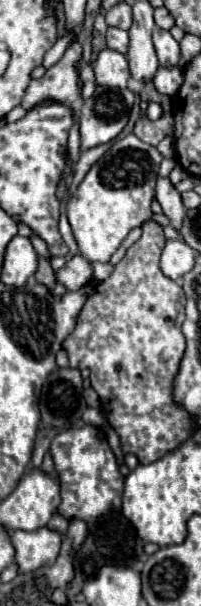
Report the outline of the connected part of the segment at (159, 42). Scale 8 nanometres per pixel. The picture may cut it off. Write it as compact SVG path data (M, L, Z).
M157 27L153 31L153 45L155 45L155 51L157 51L161 67L171 69L171 67L175 67L179 63L179 57L181 57L179 43L171 37L169 31L163 31L163 29Z

